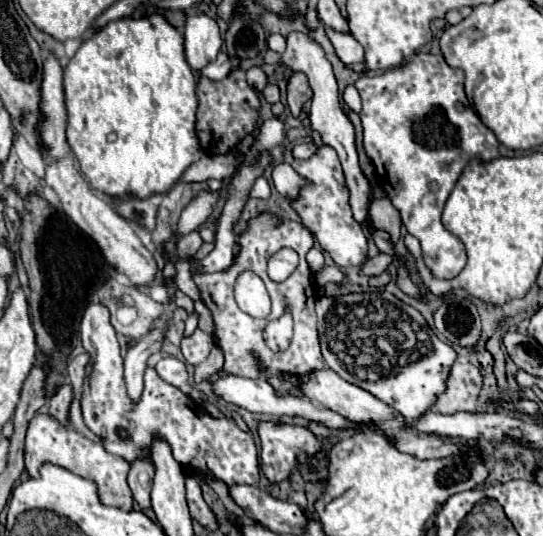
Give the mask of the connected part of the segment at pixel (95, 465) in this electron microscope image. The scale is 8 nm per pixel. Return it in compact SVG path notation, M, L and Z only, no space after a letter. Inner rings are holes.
M39 413L33 417L33 421L29 423L29 429L27 429L25 469L31 473L31 477L37 477L37 469L41 469L41 465L45 465L45 463L61 465L63 469L69 469L71 473L75 473L79 477L93 481L97 485L97 495L101 497L103 505L121 507L123 511L133 509L133 495L127 485L129 463L123 457L111 455L99 441L91 441L73 429L65 429L59 425L57 419Z

